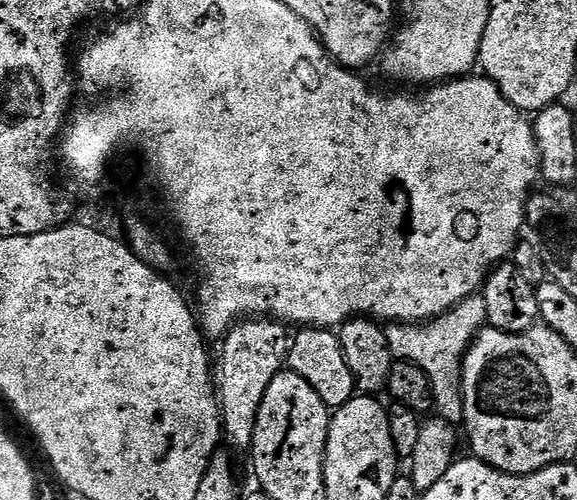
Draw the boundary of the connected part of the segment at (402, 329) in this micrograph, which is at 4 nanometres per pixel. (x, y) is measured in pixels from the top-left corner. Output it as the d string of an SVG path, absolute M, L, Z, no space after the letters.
M477 292L439 318L419 324L392 324L384 330L393 359L413 362L428 377L435 417L455 426L461 425L464 418L464 399L461 396L463 357L472 339L487 325L487 321L485 298Z

